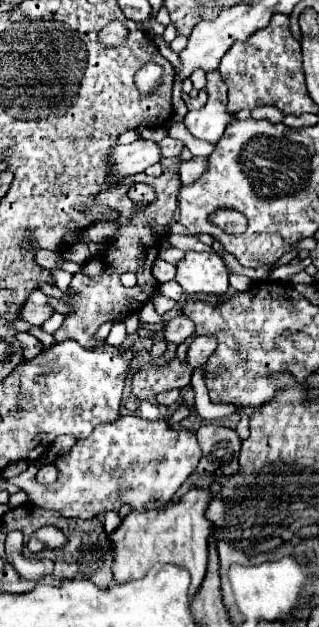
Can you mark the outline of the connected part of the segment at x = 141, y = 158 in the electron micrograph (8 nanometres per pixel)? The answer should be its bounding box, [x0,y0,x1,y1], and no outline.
[108,139,160,179]

